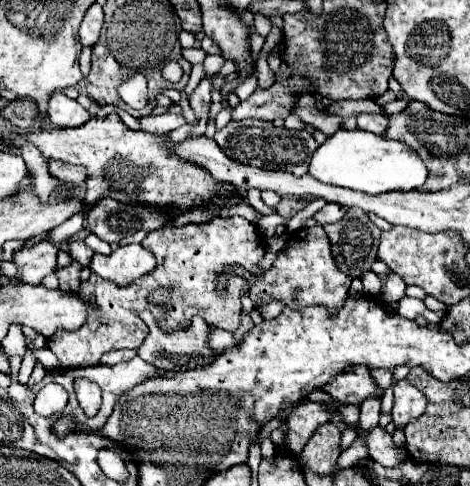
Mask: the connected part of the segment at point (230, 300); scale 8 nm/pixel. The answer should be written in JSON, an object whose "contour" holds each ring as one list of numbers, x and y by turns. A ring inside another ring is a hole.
{"contour":[[230,217,230,219,212,219,210,223,204,225,186,225,186,227,178,227,178,229,158,229,152,231,142,245,156,255,156,267,154,271,150,271,148,275,142,275,142,279,136,279,130,287,116,287,114,283,92,275,88,281,82,281,82,289,80,295,88,297,88,295,96,295,96,305,98,309,90,311,88,321,78,329,78,331,56,331,50,339,48,339,48,348,60,361,60,367,88,367,100,361,100,357,112,349,138,349,142,345,142,341,148,335,148,325,138,317,140,311,150,311,158,323,158,327,166,333,176,331,178,327,188,327,194,315,200,315,204,321,208,321,208,325,218,327,218,329,228,329,228,331,236,331,240,325,240,315,242,315,242,307,238,305,236,299,241,299,243,293,249,293,249,284,243,277,230,277,228,279,228,293,226,297,220,297,214,289,214,277,226,267,226,265,242,265,244,269,250,269,250,273,254,277,264,275,264,269,260,267,260,261,266,255,264,249,264,237,260,235,258,227,248,223,242,217]]}

